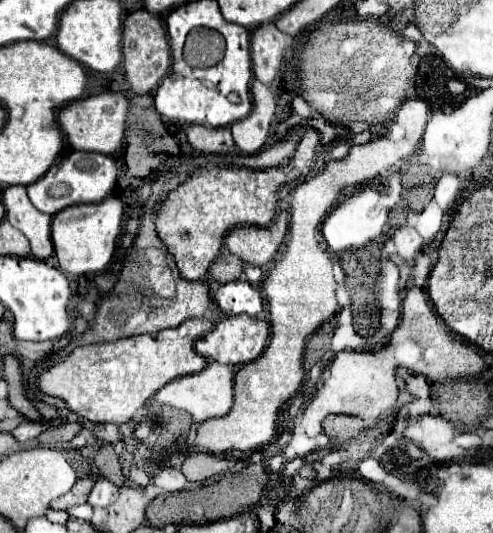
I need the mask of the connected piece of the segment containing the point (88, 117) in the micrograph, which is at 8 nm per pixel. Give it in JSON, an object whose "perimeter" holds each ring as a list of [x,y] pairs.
{"perimeter":[[[98,93],[80,101],[72,101],[70,105],[62,107],[58,113],[58,125],[68,139],[72,149],[82,151],[96,151],[112,155],[124,137],[124,121],[128,113],[128,101],[122,93]]]}

